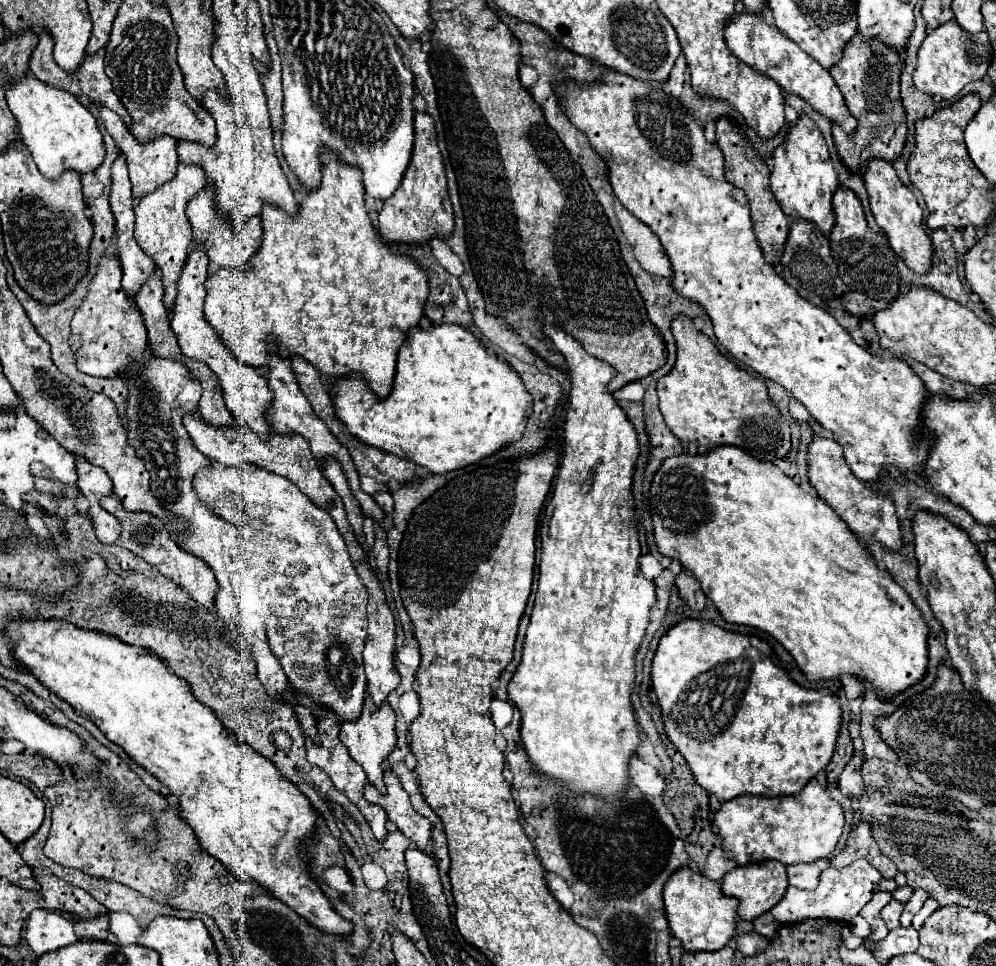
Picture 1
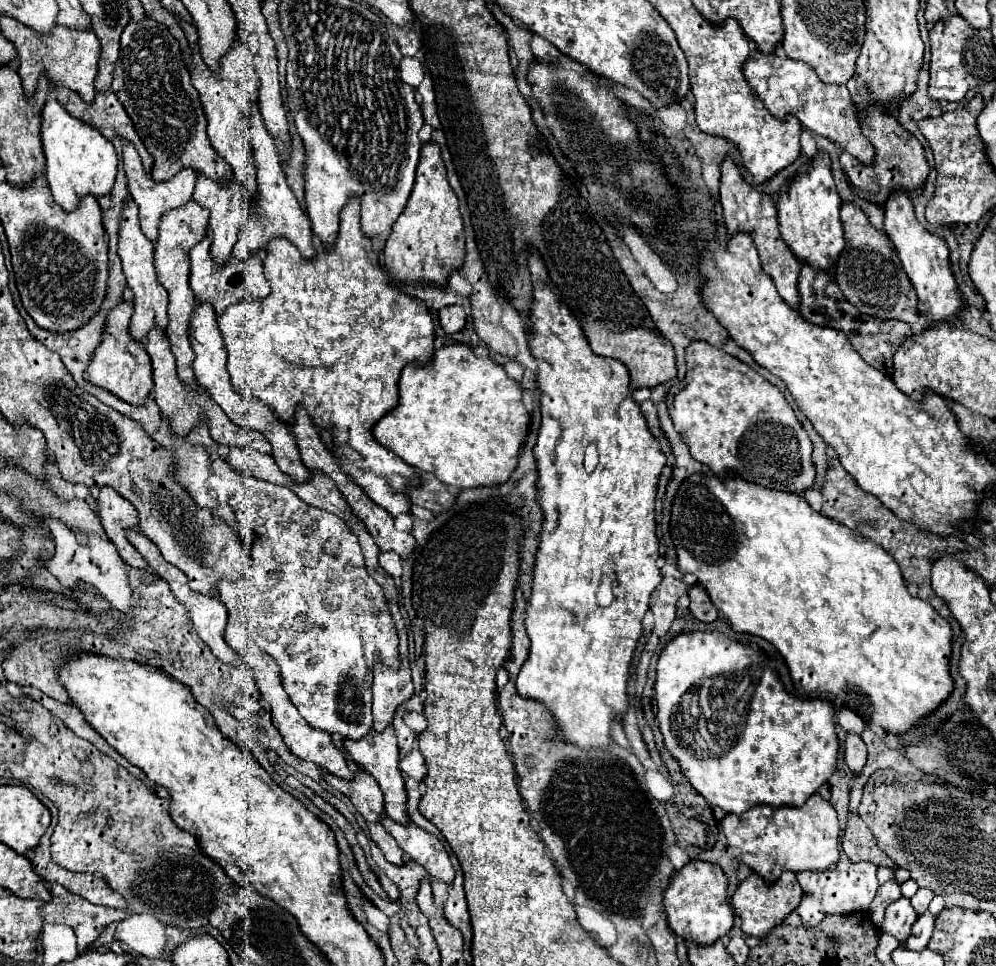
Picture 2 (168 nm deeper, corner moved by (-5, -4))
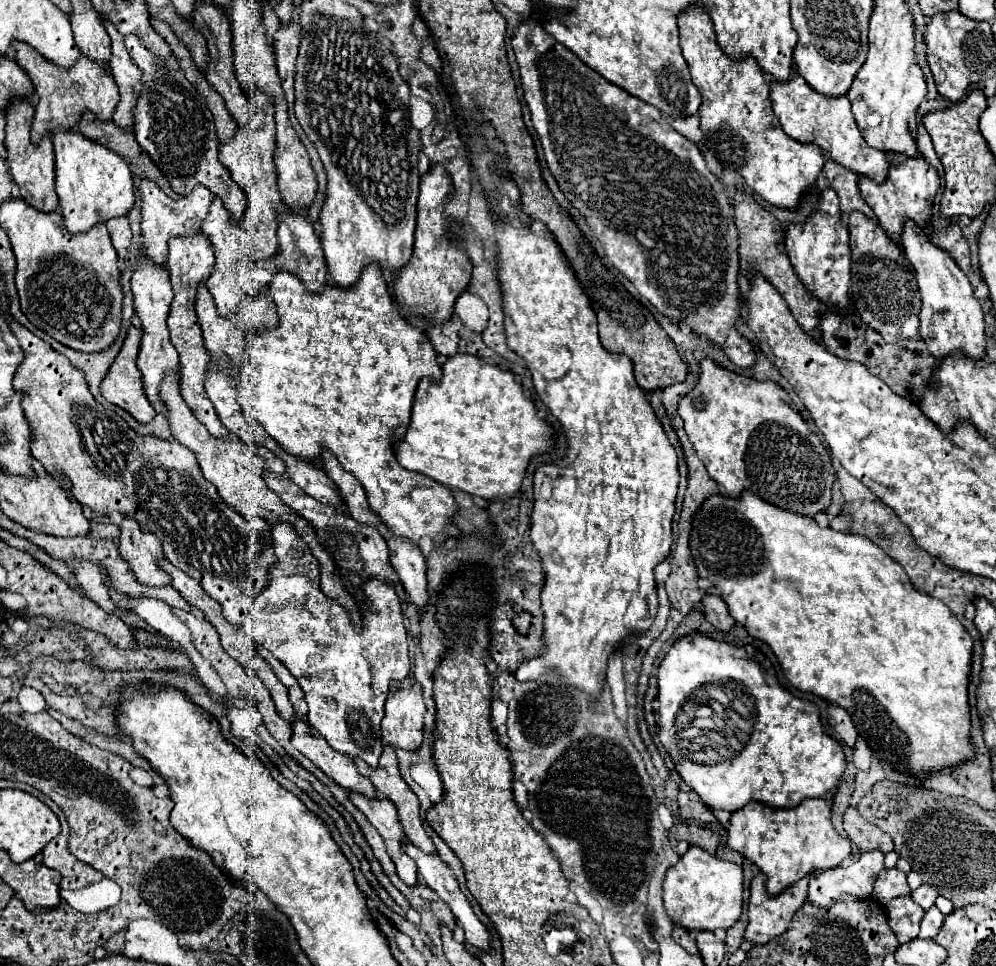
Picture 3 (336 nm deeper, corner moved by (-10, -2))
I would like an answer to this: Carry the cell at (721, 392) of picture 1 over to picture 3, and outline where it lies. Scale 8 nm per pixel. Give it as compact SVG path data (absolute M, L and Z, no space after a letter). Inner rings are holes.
M704 358L700 382L680 400L678 414L710 478L724 486L730 498L750 490L772 506L808 518L830 506L836 478L830 454L776 382L742 378Z

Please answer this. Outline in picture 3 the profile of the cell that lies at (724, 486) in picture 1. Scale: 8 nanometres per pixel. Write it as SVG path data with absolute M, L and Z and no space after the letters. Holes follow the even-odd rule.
M744 492L738 500L718 494L704 502L704 506L694 514L690 548L698 564L698 574L714 582L714 586L722 592L722 600L728 604L730 614L736 618L738 624L744 626L750 636L766 642L772 648L788 682L804 692L812 692L848 710L850 716L854 716L852 722L858 730L858 736L866 740L866 744L872 748L872 752L882 764L888 764L894 772L900 772L908 778L916 778L918 780L916 786L922 788L920 784L922 774L926 776L932 772L942 772L946 768L958 766L960 762L974 760L976 750L970 738L970 704L968 704L968 678L972 668L972 646L974 646L972 636L964 630L960 622L956 622L956 616L952 616L952 612L940 600L916 592L912 582L908 582L904 568L898 562L892 562L892 558L886 558L886 554L880 554L880 548L874 542L868 542L868 538L860 538L856 534L836 532L832 528L820 528L812 518L788 514L786 510L780 510L776 506L768 506L758 496Z

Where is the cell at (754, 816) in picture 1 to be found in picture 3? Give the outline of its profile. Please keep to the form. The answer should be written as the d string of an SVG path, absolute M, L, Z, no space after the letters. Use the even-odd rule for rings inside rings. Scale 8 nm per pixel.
M806 798L790 810L750 802L732 814L726 844L766 874L766 888L770 894L780 894L784 888L814 870L830 870L840 866L852 852L852 842L838 836L834 830L830 822L830 806L822 798Z

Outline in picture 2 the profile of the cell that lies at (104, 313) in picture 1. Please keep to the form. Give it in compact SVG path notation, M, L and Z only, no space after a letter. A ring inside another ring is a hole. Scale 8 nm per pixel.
M121 300L115 308L109 310L107 322L105 322L105 328L101 334L101 342L95 348L95 352L91 354L91 360L85 368L85 380L99 388L113 392L121 400L137 406L137 404L145 402L145 398L149 396L149 392L153 388L153 368L151 368L149 354L145 350L145 344L143 342L139 344L139 340L135 340L129 334L131 314L133 314L133 304L127 300Z

